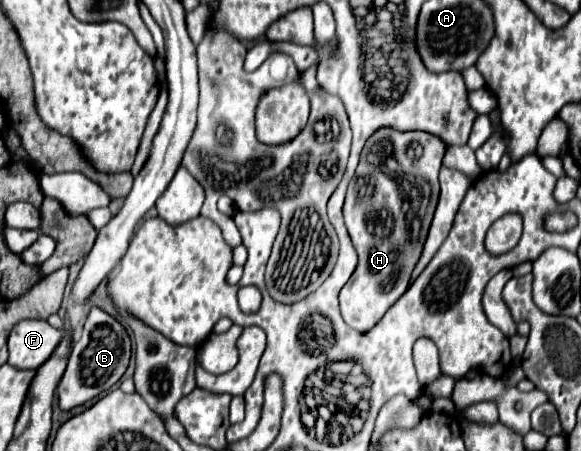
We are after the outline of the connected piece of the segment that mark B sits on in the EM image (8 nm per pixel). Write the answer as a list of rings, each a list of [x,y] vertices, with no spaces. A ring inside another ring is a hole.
[[[92,306],[82,336],[80,340],[74,342],[70,358],[68,358],[68,368],[58,384],[58,396],[60,396],[60,408],[70,410],[86,400],[92,400],[100,396],[102,392],[110,390],[126,372],[128,362],[130,362],[130,336],[126,328],[108,312],[104,312],[98,306]]]

